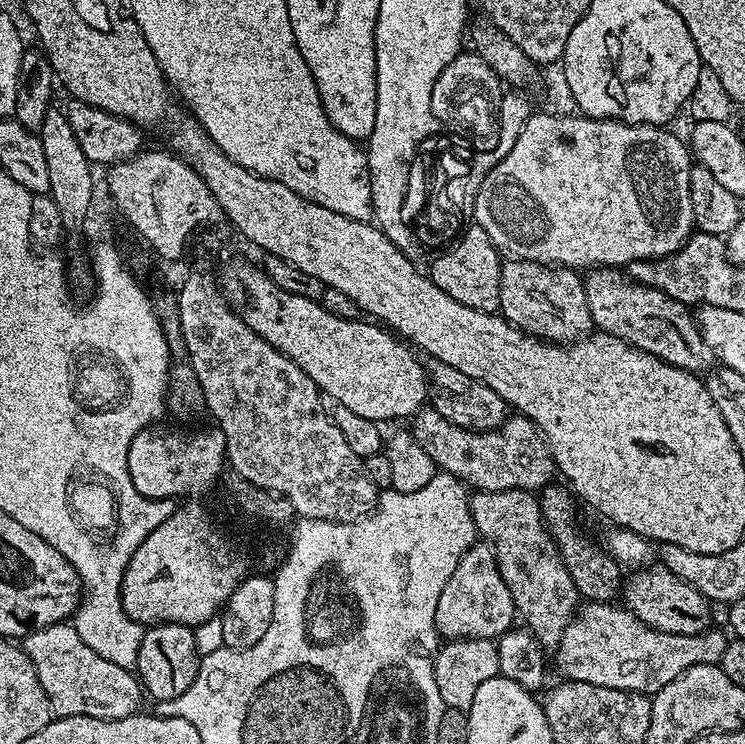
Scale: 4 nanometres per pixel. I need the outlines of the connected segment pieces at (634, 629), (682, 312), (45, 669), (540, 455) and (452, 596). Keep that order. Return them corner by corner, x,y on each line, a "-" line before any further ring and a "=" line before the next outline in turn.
584,602
579,605
578,611
572,621
566,626
560,644
554,650
556,668
561,672
561,677
578,682
590,682
594,686
610,686
614,690
627,692
642,692
655,694
662,690
678,674
690,670
690,666
703,664
719,664
722,654
726,650
729,637
720,630
709,630
702,634
670,634
657,628
646,626
634,613
615,603
598,604
=
616,266
591,269
583,281
592,322
599,331
614,334
614,338
622,338
622,342
687,372
704,374
713,367
712,351
706,346
689,305
662,294
662,290
640,284
=
65,622
46,626
23,637
24,653
34,662
42,690
50,702
53,713
61,716
89,716
99,720
117,720
135,716
141,711
140,696
142,685
129,669
114,666
112,660
98,658
82,638
78,638
76,628
=
425,406
411,417
410,431
412,437
418,442
418,446
422,446
426,454
430,454
430,458
436,463
439,471
456,476
469,489
478,492
522,490
536,494
547,484
553,483
558,472
544,435
540,433
534,421
519,414
509,415
507,420
503,420
497,428
491,428
488,432
468,432
462,426
454,426
454,422
442,418
442,414
438,414
435,408
=
477,542
462,554
458,566
454,566
454,574
450,574
450,582
442,586
442,594
438,598
436,611
436,634
445,641
462,638
486,638
496,640
513,627
518,613
514,606
514,598
510,598
510,590
506,582
502,582
502,574
498,571
496,551
487,542

